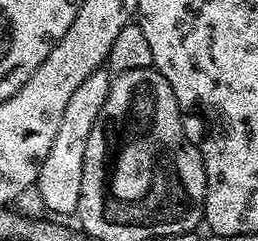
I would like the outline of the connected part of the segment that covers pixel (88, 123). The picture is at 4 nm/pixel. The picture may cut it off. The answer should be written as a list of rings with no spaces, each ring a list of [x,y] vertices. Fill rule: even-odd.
[[[100,68],[68,99],[68,107],[64,107],[64,116],[60,118],[60,127],[56,131],[56,140],[48,150],[48,155],[38,172],[36,186],[43,206],[51,209],[51,214],[73,214],[80,203],[80,179],[84,175],[84,143],[88,143],[88,134],[92,131],[92,123],[96,123],[96,115],[100,107],[104,107],[104,99],[108,99],[108,87],[112,77],[105,68]]]

